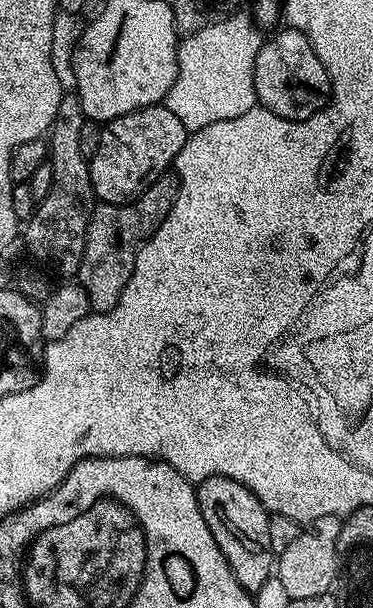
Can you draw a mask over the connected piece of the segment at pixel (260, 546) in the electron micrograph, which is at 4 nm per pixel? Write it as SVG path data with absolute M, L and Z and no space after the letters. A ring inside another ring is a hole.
M210 477L198 482L195 494L201 515L205 515L205 523L221 555L225 555L237 583L241 583L245 590L257 590L273 573L273 554L269 547L269 514L266 507L259 502L257 495L253 495L253 491L249 491L249 487L228 477Z

